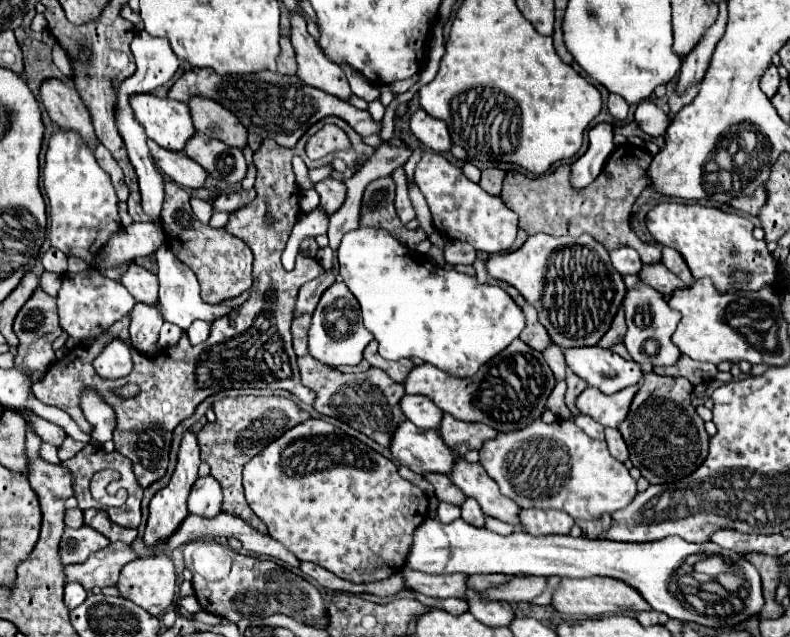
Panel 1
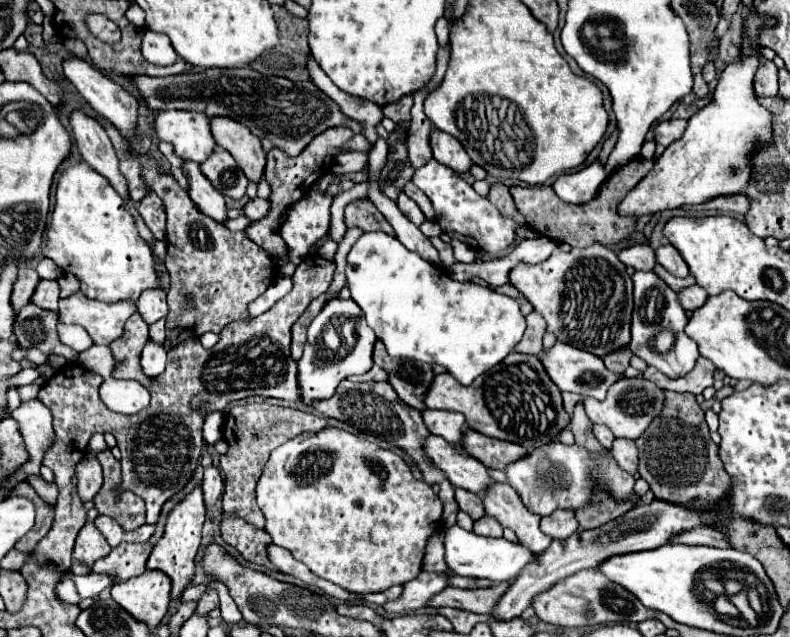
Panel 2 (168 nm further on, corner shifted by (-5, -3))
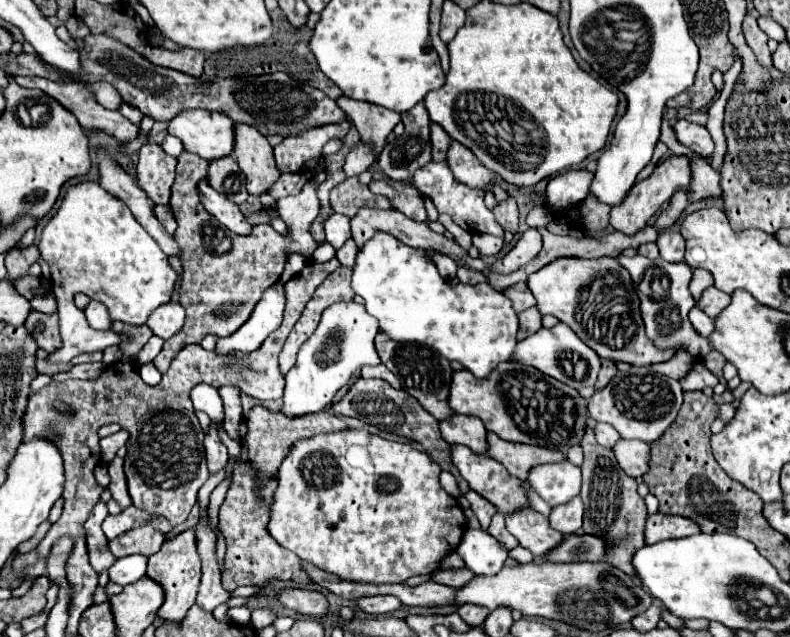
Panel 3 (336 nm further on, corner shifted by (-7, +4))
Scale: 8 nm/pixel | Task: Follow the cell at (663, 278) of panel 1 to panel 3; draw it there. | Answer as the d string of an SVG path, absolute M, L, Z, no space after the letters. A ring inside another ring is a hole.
M710 287L704 291L698 307L712 319L716 319L716 315L720 315L720 311L724 311L724 307L730 303L730 297L722 291L718 291L716 287Z

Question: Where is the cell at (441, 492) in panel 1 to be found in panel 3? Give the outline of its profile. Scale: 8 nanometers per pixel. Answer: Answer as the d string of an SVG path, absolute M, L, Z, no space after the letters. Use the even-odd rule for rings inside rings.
M468 491L468 493L466 493L466 499L470 501L472 511L474 511L474 515L478 517L482 529L486 531L486 529L488 529L488 523L490 523L490 519L492 519L492 515L496 513L496 507L492 507L492 503L488 503L482 495L476 495L474 491Z

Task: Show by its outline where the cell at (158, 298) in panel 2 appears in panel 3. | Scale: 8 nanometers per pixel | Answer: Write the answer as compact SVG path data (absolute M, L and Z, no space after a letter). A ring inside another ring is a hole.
M170 301L166 305L160 305L150 317L148 317L148 327L152 329L154 335L158 335L160 339L170 339L172 335L176 335L182 325L184 325L186 313L184 307L178 301Z

